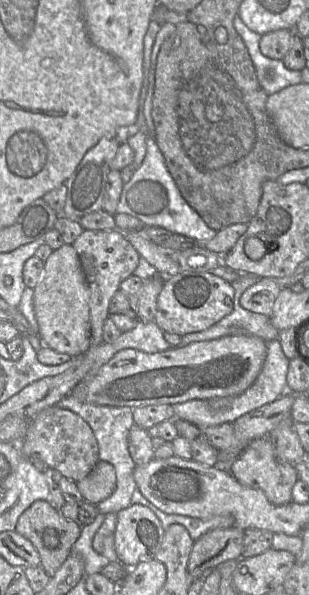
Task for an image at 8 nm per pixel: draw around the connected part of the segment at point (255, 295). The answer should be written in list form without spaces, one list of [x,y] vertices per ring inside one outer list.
[[[259,278],[256,283],[244,291],[240,298],[240,304],[248,311],[270,317],[281,290],[277,279]]]

